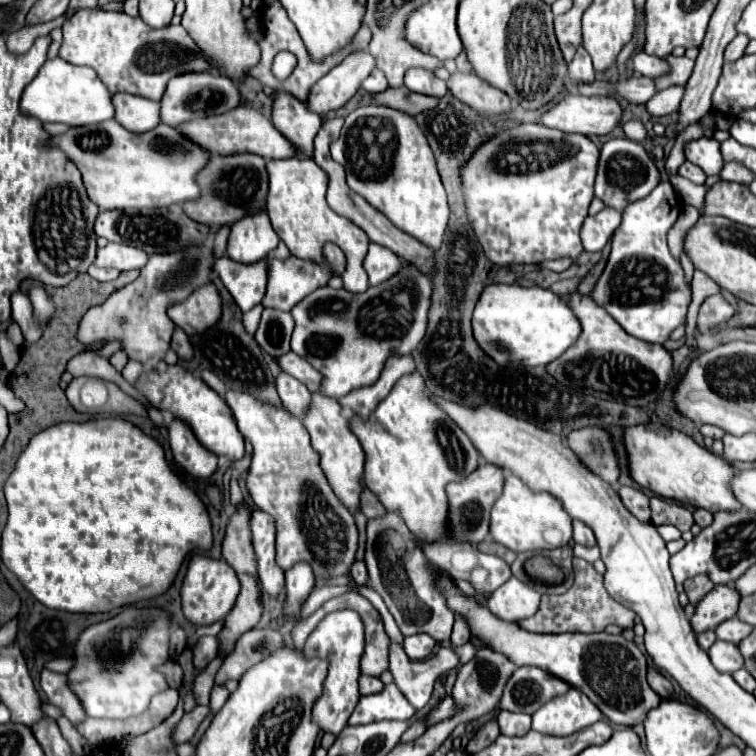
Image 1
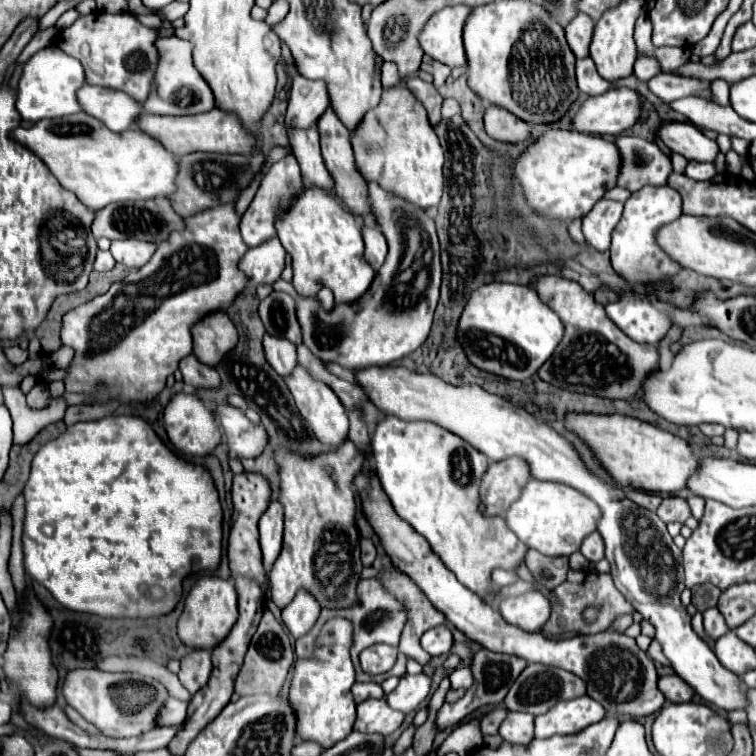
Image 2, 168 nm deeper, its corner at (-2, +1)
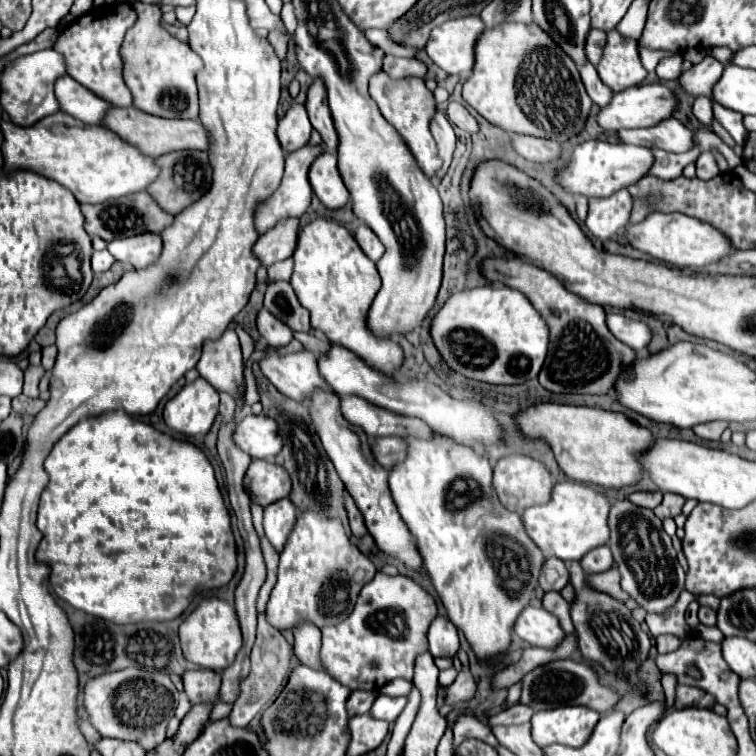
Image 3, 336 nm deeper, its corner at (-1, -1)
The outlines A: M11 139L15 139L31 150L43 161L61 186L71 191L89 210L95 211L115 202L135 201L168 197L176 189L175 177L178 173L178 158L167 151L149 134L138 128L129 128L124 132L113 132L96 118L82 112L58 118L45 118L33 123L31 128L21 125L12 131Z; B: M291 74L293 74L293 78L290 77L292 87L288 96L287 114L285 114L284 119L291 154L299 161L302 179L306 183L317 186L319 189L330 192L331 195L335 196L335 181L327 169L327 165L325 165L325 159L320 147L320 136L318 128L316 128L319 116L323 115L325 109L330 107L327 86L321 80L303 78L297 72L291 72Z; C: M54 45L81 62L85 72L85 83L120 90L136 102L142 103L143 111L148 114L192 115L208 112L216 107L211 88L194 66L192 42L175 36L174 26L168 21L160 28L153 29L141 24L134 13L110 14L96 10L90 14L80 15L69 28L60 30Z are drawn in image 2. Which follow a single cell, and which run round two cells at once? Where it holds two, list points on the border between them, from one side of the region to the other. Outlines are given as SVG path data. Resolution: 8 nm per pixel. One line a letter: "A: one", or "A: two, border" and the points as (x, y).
A: one
B: two, border (315, 125), (313, 124), (306, 128), (289, 127), (287, 129)
C: two, border (173, 35), (161, 35), (153, 42), (158, 60), (147, 97), (142, 103)

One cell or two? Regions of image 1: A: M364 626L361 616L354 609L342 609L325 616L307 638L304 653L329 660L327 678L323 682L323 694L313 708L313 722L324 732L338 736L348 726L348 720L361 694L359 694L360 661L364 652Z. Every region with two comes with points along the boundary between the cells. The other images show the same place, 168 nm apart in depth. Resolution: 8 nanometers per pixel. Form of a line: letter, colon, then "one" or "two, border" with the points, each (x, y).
A: one

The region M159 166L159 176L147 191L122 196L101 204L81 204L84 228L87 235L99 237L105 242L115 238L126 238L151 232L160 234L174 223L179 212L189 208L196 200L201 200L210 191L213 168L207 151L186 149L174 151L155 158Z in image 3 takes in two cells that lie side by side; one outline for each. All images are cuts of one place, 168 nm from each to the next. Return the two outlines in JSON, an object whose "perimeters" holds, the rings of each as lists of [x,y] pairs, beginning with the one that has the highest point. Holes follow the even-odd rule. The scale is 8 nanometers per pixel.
{"perimeters":[[[[186,149],[174,151],[155,158],[159,166],[159,176],[147,191],[159,208],[176,217],[179,212],[189,208],[196,200],[201,200],[210,191],[213,180],[213,168],[207,151]]],[[[148,191],[107,200],[101,204],[81,204],[81,212],[85,219],[84,228],[87,235],[92,238],[99,237],[105,242],[146,232],[160,234],[174,223],[174,216],[159,208]]]]}

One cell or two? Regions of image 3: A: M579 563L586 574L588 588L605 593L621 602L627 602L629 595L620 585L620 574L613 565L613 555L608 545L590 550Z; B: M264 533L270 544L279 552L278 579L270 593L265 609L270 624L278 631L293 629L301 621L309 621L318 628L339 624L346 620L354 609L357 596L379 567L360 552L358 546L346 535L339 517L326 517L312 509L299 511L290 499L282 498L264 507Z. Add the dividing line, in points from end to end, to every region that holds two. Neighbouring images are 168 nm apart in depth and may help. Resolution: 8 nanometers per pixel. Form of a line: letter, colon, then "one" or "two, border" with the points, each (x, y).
A: two, border (613, 566), (604, 571), (588, 573), (586, 575)
B: two, border (299, 511), (287, 535), (281, 553)

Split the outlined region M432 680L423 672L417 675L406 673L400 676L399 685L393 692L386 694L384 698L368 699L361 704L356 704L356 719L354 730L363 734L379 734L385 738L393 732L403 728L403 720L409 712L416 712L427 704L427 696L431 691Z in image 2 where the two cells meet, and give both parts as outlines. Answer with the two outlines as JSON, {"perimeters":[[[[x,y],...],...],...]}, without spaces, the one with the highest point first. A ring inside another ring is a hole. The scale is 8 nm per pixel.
{"perimeters":[[[[423,672],[417,675],[406,673],[400,676],[399,685],[393,692],[386,694],[385,701],[391,709],[399,713],[416,712],[427,704],[432,680]]],[[[384,698],[368,699],[356,704],[354,730],[363,734],[379,734],[385,738],[403,728],[405,713],[393,710]]]]}

